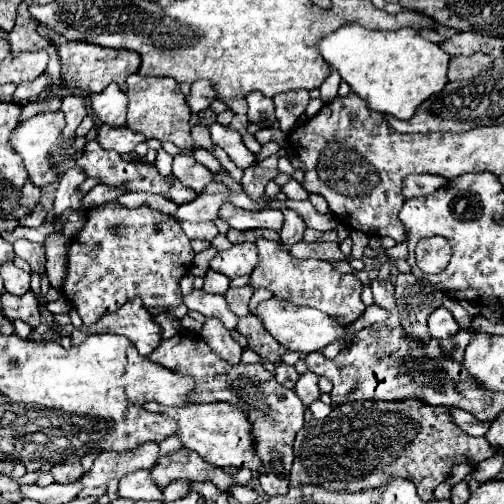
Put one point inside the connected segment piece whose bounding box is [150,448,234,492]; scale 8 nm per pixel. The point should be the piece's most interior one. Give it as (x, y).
(184, 464)

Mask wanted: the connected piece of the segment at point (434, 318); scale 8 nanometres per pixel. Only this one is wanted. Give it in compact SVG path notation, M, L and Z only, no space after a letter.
M440 306L428 316L428 330L430 330L432 336L446 340L446 338L452 338L460 330L460 326L454 320L454 316L446 308Z

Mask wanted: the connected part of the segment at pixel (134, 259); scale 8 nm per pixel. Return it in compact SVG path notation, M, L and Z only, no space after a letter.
M108 202L88 210L84 228L72 240L62 294L78 310L84 326L94 324L102 314L114 312L136 296L146 308L178 306L182 302L178 284L190 270L192 258L190 240L174 218L148 206L128 210Z

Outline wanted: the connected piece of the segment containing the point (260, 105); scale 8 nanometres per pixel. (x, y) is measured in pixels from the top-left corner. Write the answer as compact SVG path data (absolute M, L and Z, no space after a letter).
M252 92L246 96L248 102L248 120L250 122L274 122L274 102L260 92Z

